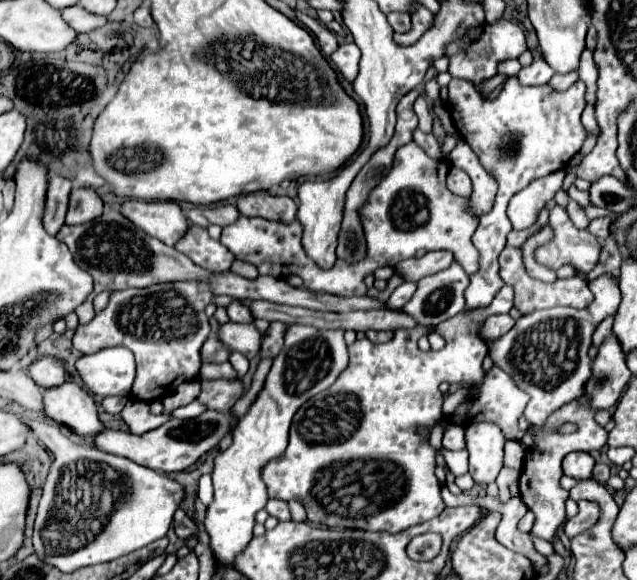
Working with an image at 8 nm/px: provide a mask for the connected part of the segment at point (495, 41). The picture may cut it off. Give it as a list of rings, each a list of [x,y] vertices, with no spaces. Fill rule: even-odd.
[[[499,19],[495,23],[469,27],[463,37],[451,41],[445,47],[445,57],[449,59],[451,77],[467,79],[479,89],[485,81],[493,79],[497,75],[499,63],[503,63],[507,59],[519,59],[525,51],[527,51],[527,45],[525,45],[523,27],[519,23],[513,23],[513,21],[507,21],[507,19]]]

